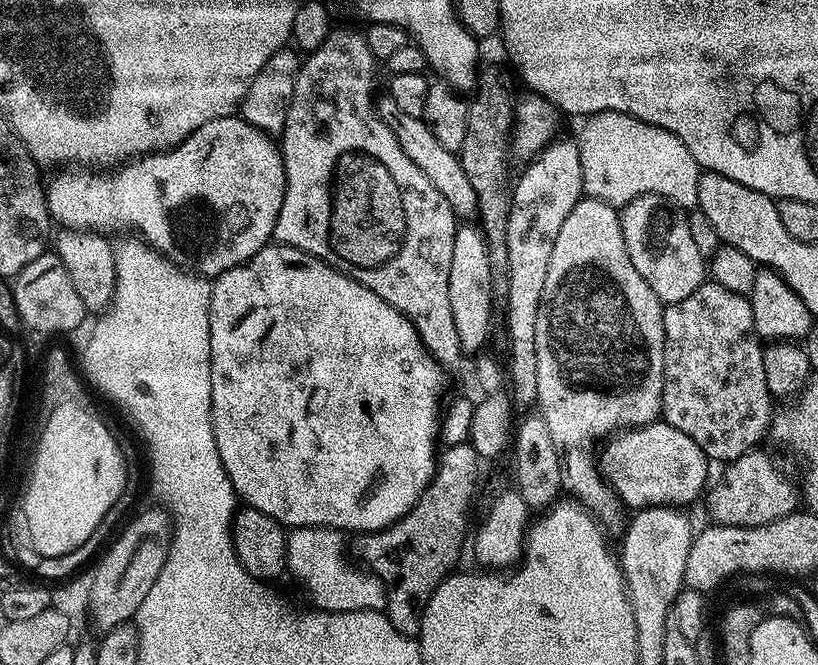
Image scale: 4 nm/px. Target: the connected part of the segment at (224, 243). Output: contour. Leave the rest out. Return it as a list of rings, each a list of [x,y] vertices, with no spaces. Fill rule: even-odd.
[[[239,115],[220,116],[216,120],[206,122],[198,130],[191,132],[181,144],[166,148],[162,152],[150,152],[137,155],[111,170],[89,170],[84,166],[72,166],[69,172],[60,172],[52,181],[47,181],[46,195],[48,198],[48,215],[68,230],[81,232],[97,232],[99,234],[113,234],[123,228],[137,228],[139,235],[156,251],[161,252],[165,258],[179,268],[183,268],[197,276],[215,278],[222,275],[239,264],[245,264],[251,256],[258,254],[273,239],[272,230],[276,225],[278,210],[282,208],[284,197],[284,159],[280,157],[280,149],[277,141],[267,132],[260,132],[254,126],[250,126]]]

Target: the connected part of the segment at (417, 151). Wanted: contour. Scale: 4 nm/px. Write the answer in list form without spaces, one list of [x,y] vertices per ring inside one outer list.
[[[386,94],[381,95],[381,100],[379,97],[375,101],[374,107],[376,113],[382,118],[382,122],[386,122],[386,126],[390,128],[390,134],[394,134],[394,138],[398,138],[398,146],[402,146],[402,150],[414,162],[414,166],[418,166],[418,170],[422,170],[422,174],[426,174],[426,178],[430,178],[430,182],[434,182],[438,194],[442,194],[442,198],[446,198],[446,202],[450,202],[457,217],[475,217],[479,206],[478,198],[475,196],[469,179],[466,178],[466,171],[463,169],[459,155],[446,150],[446,146],[438,143],[438,138],[434,138],[434,133],[431,132],[430,126],[426,126],[424,119],[414,114],[402,114],[402,110],[398,110],[398,106],[394,106],[394,102]]]

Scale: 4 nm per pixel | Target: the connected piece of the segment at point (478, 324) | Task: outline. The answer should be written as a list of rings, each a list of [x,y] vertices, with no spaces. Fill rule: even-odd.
[[[472,222],[461,223],[454,234],[454,255],[450,257],[450,310],[454,314],[454,326],[458,326],[461,353],[479,353],[483,349],[480,347],[484,344],[484,331],[488,328],[494,305],[487,242],[481,229]]]

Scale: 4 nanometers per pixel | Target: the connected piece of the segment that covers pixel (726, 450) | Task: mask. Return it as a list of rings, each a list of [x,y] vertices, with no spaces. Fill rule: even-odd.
[[[711,282],[700,285],[690,298],[682,298],[682,302],[674,302],[664,309],[664,377],[662,378],[662,420],[663,423],[674,426],[674,430],[682,430],[689,438],[694,438],[698,446],[708,455],[709,461],[727,462],[737,460],[742,454],[751,452],[761,443],[763,436],[769,435],[774,415],[774,398],[766,386],[766,370],[762,370],[762,354],[764,348],[759,336],[756,335],[752,301],[748,296],[734,294],[734,290],[726,290],[726,286],[718,286]]]

